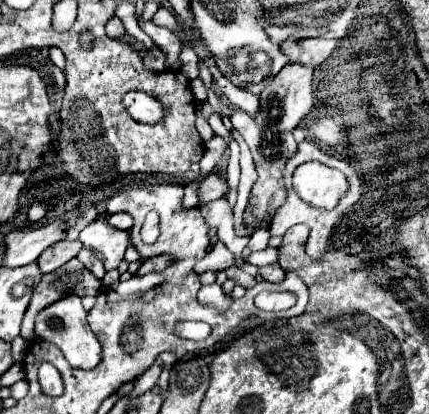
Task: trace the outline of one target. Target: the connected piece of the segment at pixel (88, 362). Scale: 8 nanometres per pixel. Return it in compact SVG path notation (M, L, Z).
M67 295L59 301L55 301L53 305L49 305L47 309L43 309L37 315L35 321L35 337L39 341L49 341L53 345L57 345L65 359L75 367L75 369L93 369L99 365L101 361L101 345L95 337L95 333L91 331L91 327L87 325L87 311L81 305L81 297L77 295Z

